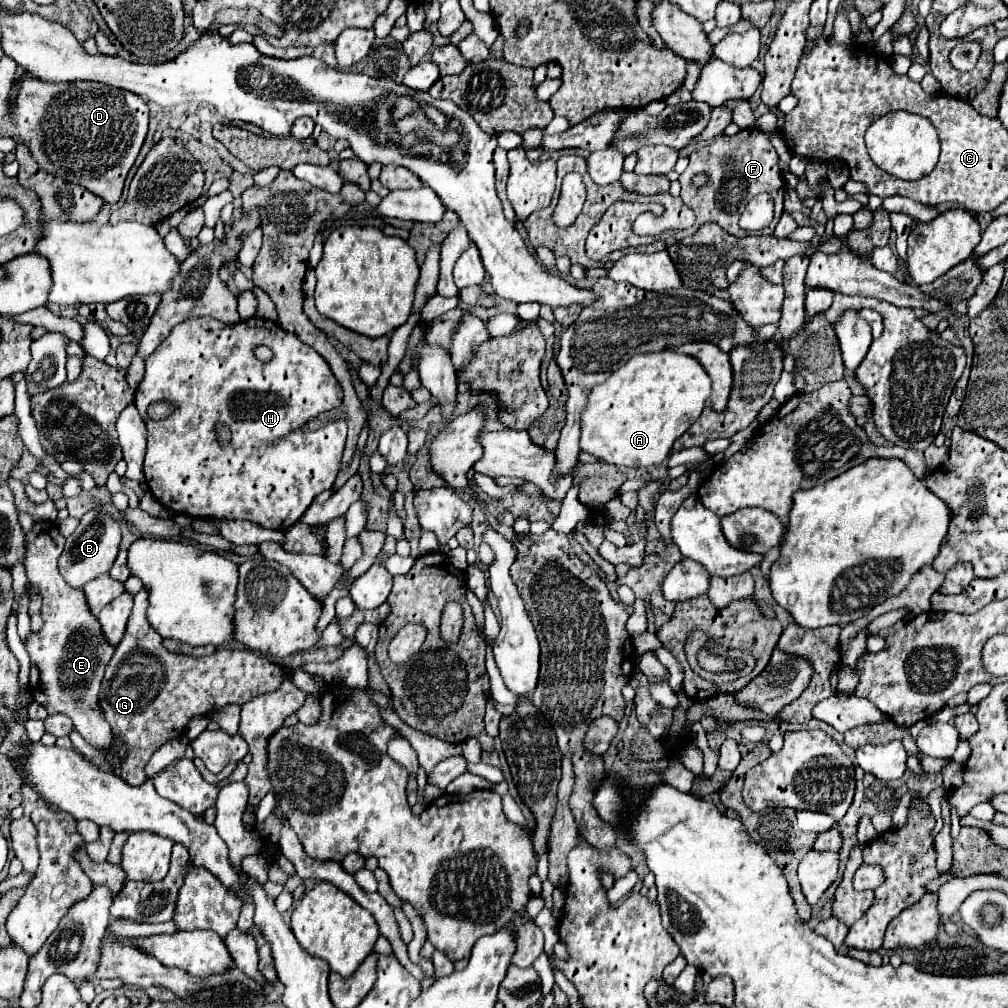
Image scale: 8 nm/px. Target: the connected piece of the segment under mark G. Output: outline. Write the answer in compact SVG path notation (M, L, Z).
M142 589L134 597L124 637L108 661L98 699L104 719L128 747L128 757L120 767L120 777L128 785L142 785L148 779L144 767L152 753L170 739L170 733L186 731L192 717L214 713L230 703L248 703L258 695L276 691L284 681L280 665L252 651L222 647L208 657L190 657L168 651L162 645L162 637L148 627L146 607L148 591Z

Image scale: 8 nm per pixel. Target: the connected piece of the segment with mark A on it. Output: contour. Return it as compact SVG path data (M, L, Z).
M670 349L634 355L590 391L580 421L580 447L596 459L618 467L640 469L658 465L670 455L674 441L700 417L710 393L708 373L690 355Z

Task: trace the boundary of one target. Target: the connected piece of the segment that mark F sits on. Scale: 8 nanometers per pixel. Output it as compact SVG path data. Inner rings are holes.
M742 129L734 137L720 135L710 145L704 145L704 147L696 149L694 153L690 153L688 159L690 159L690 165L680 175L680 185L682 185L680 197L694 211L696 223L686 231L670 231L670 233L666 233L668 237L682 239L686 235L696 233L698 227L702 227L704 223L716 223L730 235L746 237L750 233L742 231L738 227L738 219L740 219L746 203L758 193L770 193L774 197L774 203L776 203L774 223L778 223L778 219L782 215L782 195L786 191L786 185L784 185L782 173L778 169L778 153L764 133L760 133L758 129ZM698 173L708 175L708 183L702 187L696 187L692 183L692 179ZM714 177L718 177L718 181L714 181Z

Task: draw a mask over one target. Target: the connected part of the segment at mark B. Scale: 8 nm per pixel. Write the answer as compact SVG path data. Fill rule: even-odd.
M88 511L82 517L78 529L66 539L64 553L58 561L62 577L66 579L66 583L72 589L82 589L88 581L110 571L110 567L118 555L118 545L120 545L120 523L114 521L104 511Z

